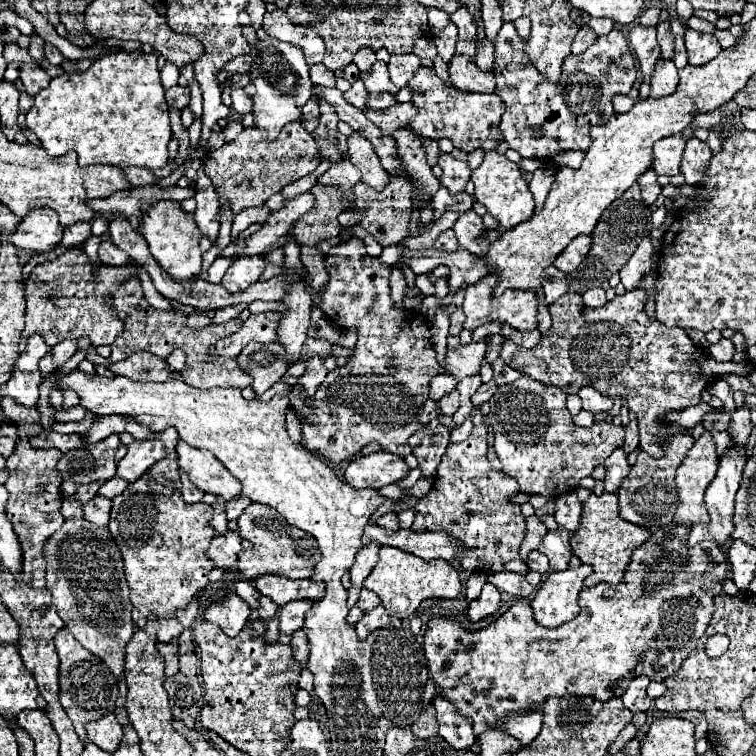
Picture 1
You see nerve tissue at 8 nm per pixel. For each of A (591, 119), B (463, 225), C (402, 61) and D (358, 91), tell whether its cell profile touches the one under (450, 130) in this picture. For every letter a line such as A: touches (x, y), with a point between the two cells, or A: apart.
A: touches (501, 115)
B: apart
C: touches (413, 75)
D: apart

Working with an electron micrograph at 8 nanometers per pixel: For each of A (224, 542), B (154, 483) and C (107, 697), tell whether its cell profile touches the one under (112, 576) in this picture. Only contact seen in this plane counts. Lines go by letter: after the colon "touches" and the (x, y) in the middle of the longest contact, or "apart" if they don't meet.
A: apart
B: touches (124, 575)
C: touches (91, 652)

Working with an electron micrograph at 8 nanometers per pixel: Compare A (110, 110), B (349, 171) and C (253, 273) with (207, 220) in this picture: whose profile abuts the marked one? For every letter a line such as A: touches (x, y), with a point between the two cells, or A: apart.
A: apart
B: apart
C: apart

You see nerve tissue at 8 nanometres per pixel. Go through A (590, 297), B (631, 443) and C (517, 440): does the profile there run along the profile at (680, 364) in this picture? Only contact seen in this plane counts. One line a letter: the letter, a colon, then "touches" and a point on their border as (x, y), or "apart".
A: touches (591, 306)
B: touches (638, 431)
C: touches (547, 384)

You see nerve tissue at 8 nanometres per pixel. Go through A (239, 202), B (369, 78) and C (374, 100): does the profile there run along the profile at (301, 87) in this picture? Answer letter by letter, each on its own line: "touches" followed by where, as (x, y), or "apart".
A: touches (279, 131)
B: apart
C: apart

